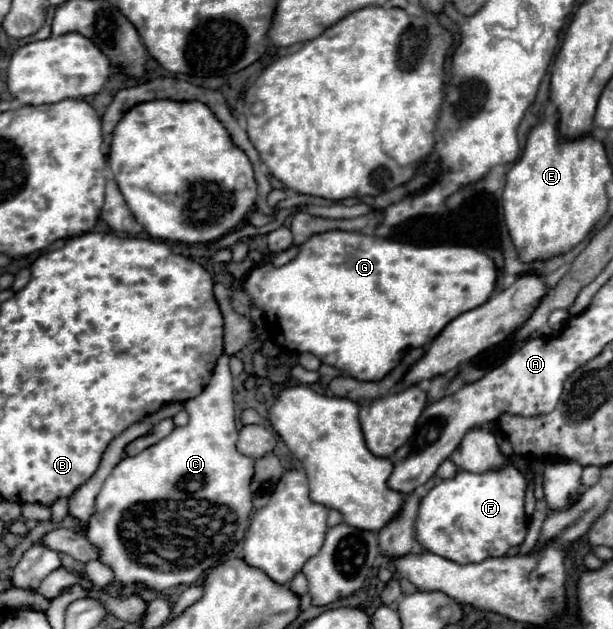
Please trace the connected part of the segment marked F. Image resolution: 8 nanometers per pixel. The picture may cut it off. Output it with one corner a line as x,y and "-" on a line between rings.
516,467
480,475
458,471
454,479
440,481
420,501
416,539
426,551
454,563
482,563
484,559
504,557
512,547
522,545
528,531
524,493
526,479

